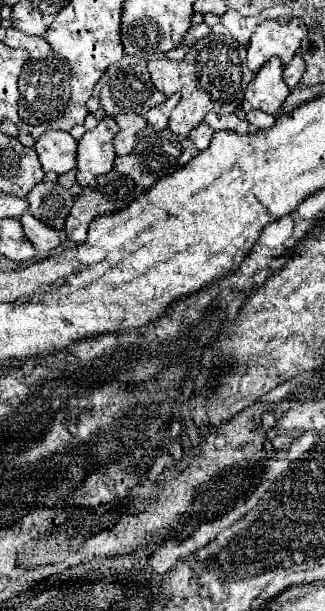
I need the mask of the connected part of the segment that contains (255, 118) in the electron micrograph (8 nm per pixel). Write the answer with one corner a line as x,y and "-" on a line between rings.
252,109
252,111
246,113
246,121
254,129
266,129
266,127
272,127
274,125
274,115
264,113
264,111
258,111
258,109

